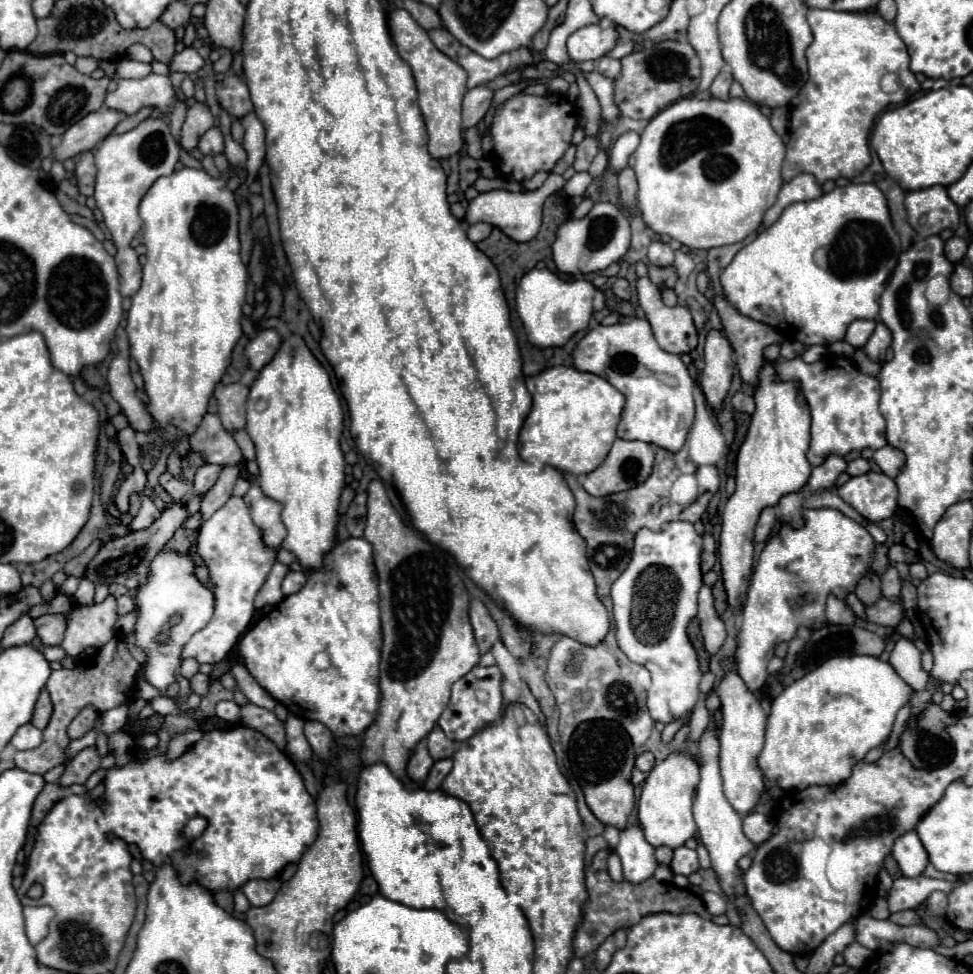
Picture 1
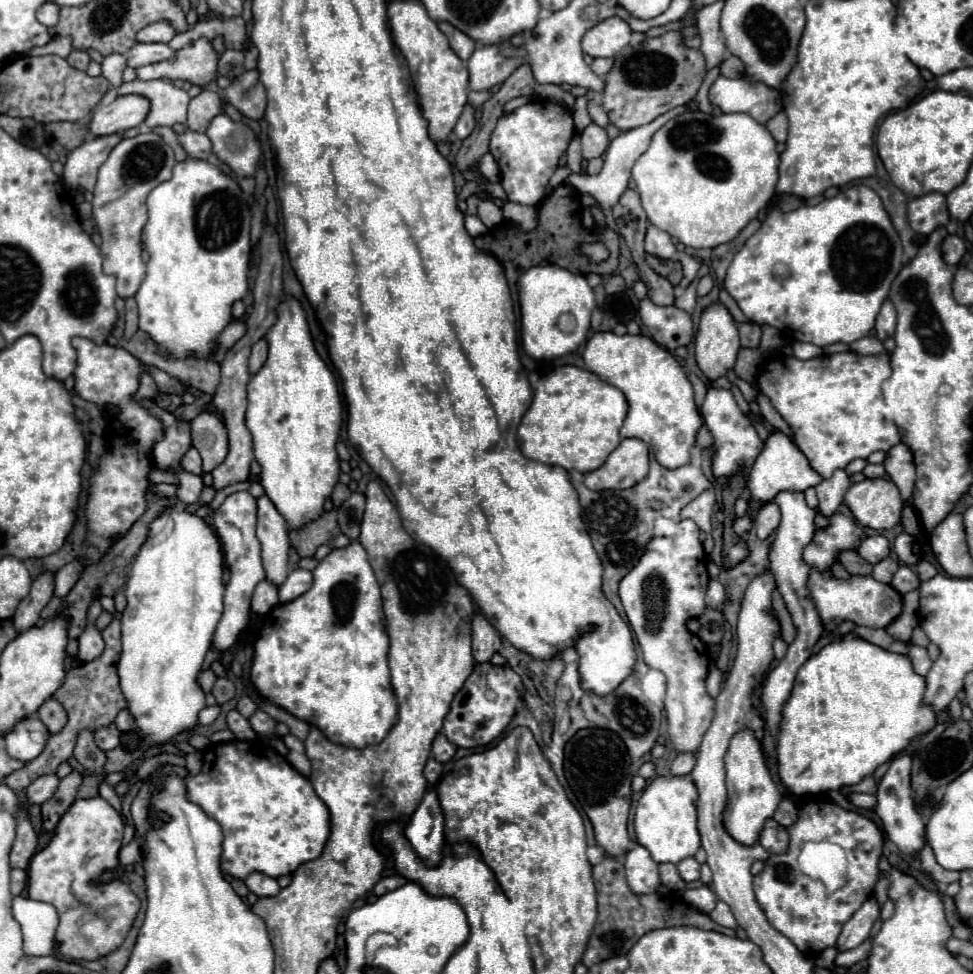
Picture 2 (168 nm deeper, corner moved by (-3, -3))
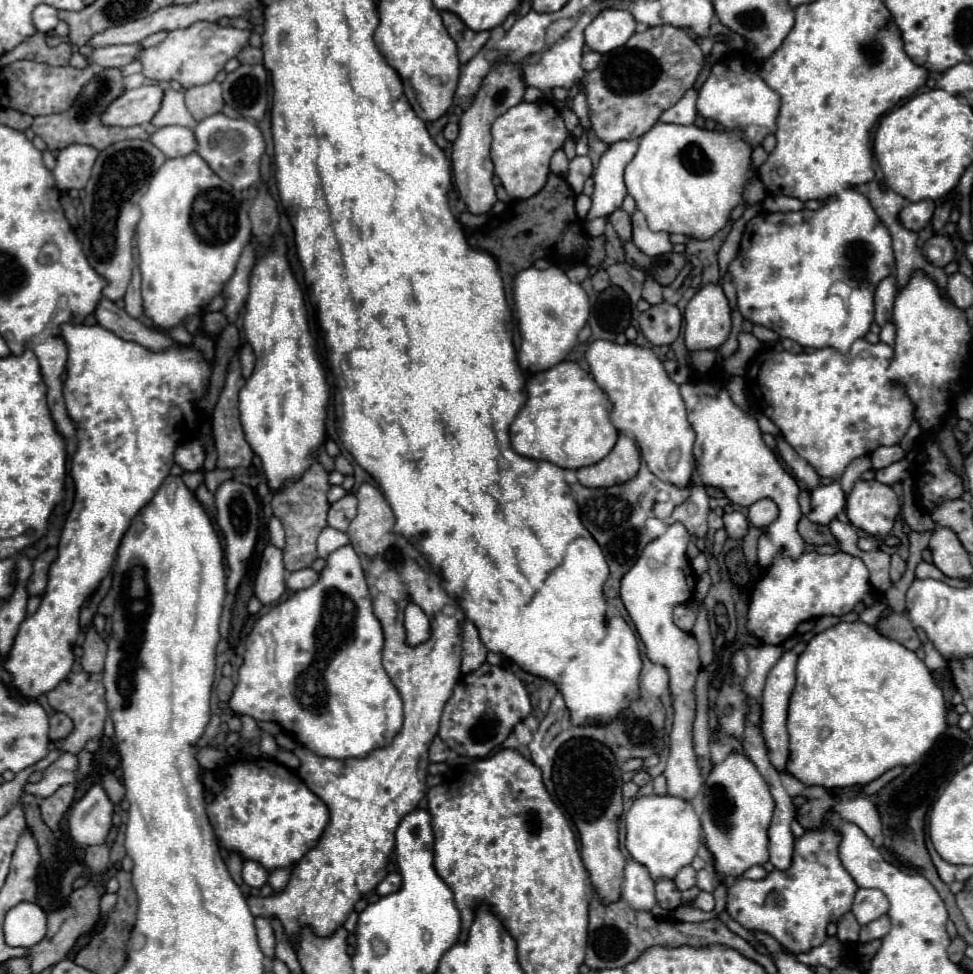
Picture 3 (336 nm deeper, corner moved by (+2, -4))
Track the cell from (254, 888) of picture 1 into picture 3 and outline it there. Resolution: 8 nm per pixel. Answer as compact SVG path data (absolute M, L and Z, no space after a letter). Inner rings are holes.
M244 861L242 879L244 879L250 887L262 887L262 885L266 885L268 871L266 871L258 861Z

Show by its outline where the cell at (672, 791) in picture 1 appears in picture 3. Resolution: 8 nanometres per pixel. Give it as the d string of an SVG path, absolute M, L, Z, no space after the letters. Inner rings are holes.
M648 795L634 801L626 813L626 849L634 861L646 865L650 877L660 881L662 877L674 879L678 869L692 863L698 847L702 845L702 825L694 813L690 801L670 795Z

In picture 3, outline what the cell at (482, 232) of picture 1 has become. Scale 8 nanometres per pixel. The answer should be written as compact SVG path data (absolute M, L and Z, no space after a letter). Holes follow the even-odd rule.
M494 65L494 69L490 69L490 73L486 73L482 79L472 105L460 117L460 133L452 143L452 171L458 195L470 213L490 213L492 205L496 203L496 187L492 183L494 165L490 161L490 125L494 123L494 117L500 117L510 107L518 105L524 99L524 91L526 83L522 81L520 65Z

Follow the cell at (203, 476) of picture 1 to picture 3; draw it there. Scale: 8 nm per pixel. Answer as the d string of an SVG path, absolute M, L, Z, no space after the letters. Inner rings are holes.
M196 439L184 441L178 445L174 459L184 471L198 471L204 463L204 447Z

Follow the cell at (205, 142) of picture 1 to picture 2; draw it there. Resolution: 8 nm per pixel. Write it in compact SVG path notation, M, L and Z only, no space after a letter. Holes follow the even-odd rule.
M187 130L185 134L179 136L185 152L191 156L191 158L197 158L197 160L209 160L211 158L211 140L207 140L205 134L199 134L199 132L193 132L193 130Z

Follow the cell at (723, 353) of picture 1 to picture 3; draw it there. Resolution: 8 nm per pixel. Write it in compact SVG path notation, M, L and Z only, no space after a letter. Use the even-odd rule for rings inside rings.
M720 283L696 291L684 309L684 341L690 351L718 349L730 335L730 303Z

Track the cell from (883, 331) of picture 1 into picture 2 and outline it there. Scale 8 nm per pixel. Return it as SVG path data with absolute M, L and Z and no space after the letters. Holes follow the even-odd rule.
M885 300L879 316L877 316L877 324L875 324L875 334L881 342L885 342L887 338L893 336L895 332L895 324L897 324L897 314L895 314L895 308L889 300Z

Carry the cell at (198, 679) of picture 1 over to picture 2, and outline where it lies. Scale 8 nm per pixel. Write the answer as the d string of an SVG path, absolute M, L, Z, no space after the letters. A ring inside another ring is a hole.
M217 678L215 684L213 684L211 694L215 696L217 704L223 704L223 702L229 702L229 700L235 696L235 686L233 686L233 682L227 680L227 678Z

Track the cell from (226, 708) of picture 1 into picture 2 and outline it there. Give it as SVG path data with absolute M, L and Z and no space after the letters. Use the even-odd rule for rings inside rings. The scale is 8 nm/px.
M231 710L231 712L227 714L227 726L229 726L229 730L235 734L237 740L253 740L253 738L255 738L255 732L251 730L249 720L243 718L237 710Z

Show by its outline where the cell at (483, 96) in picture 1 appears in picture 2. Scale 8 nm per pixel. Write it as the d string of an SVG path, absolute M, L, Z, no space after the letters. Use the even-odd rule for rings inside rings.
M467 104L453 132L455 132L455 136L457 136L457 138L461 138L461 140L463 140L463 138L467 138L467 136L473 132L475 124L477 124L477 120L475 120L475 106Z

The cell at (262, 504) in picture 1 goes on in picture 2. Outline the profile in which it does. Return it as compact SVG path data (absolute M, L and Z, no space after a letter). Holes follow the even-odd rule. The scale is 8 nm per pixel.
M265 494L257 498L257 538L261 542L261 558L267 580L273 584L283 584L289 574L289 536L283 516Z

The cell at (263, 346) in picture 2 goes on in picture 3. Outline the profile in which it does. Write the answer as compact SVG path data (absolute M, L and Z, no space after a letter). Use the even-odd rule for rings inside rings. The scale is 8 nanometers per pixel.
M246 343L246 345L240 349L240 367L242 367L244 379L248 379L248 377L252 375L252 371L254 371L254 361L256 361L254 351L252 351L252 347Z

